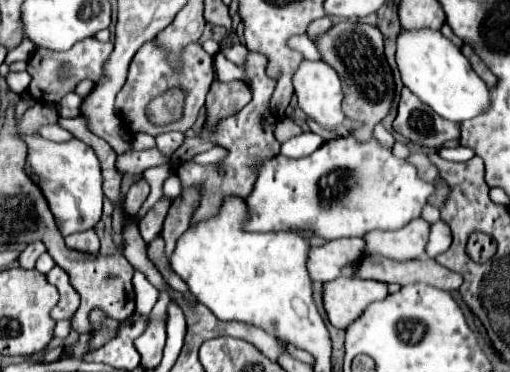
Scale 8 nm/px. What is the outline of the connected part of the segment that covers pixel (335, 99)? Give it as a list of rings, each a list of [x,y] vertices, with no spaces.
[[[302,61],[294,75],[294,91],[298,107],[318,125],[334,131],[344,123],[342,83],[324,61]]]

